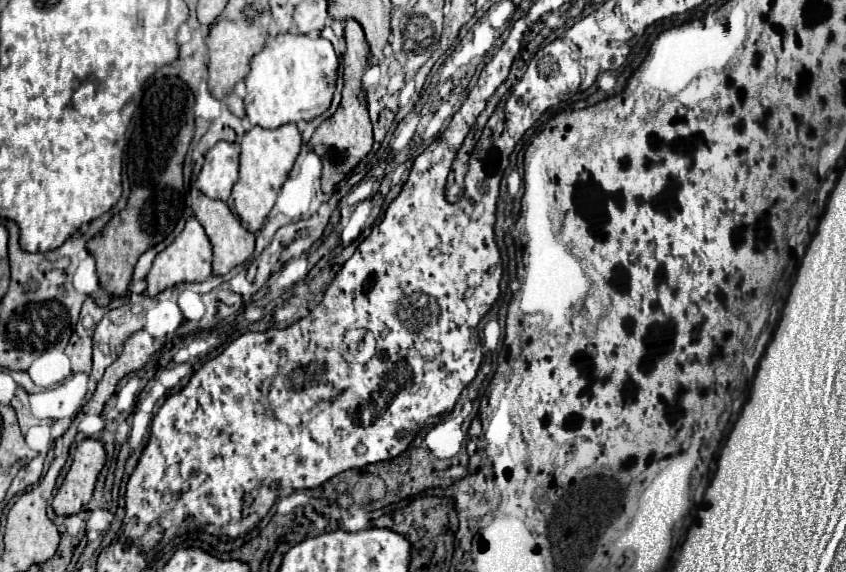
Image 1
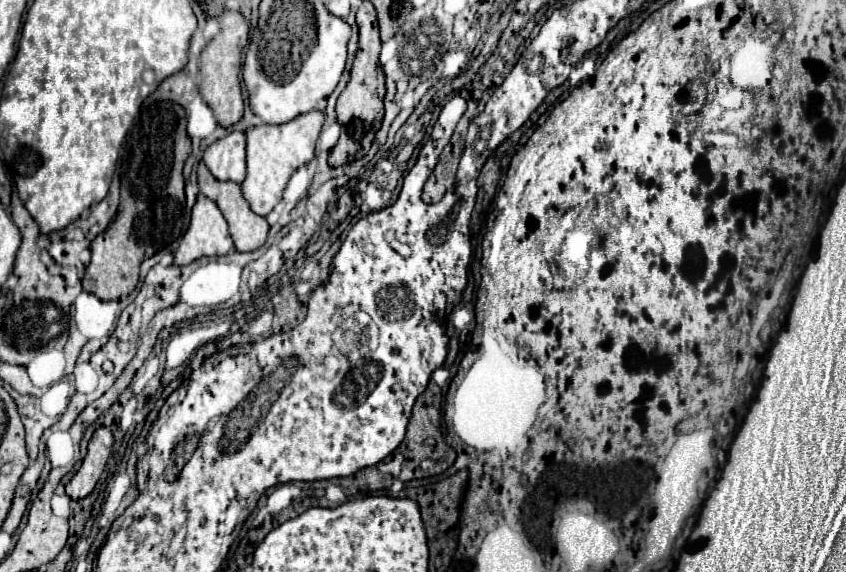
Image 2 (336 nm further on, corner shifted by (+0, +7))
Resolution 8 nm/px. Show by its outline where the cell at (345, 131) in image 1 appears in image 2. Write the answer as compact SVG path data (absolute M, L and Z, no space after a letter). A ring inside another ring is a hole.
M363 1L357 9L357 25L359 25L359 51L353 59L351 67L351 79L345 87L345 91L337 99L337 121L341 125L341 137L337 145L333 147L329 155L331 167L347 165L355 159L361 159L375 139L375 129L383 121L383 95L385 95L385 77L381 73L379 83L379 51L381 51L381 39L379 39L379 27L377 27L377 15L371 5L371 1ZM381 87L381 93L379 93Z

